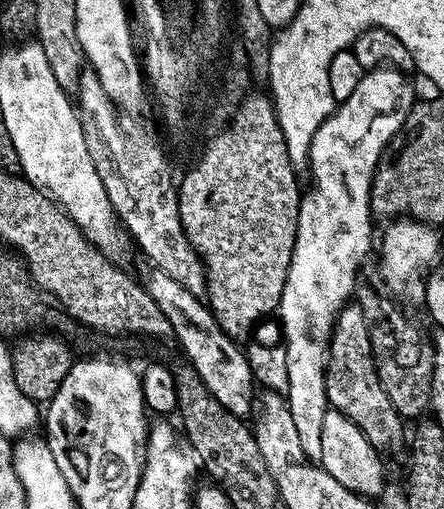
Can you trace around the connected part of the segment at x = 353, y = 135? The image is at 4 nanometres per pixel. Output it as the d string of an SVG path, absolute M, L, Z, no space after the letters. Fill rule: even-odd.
M379 66L377 69L373 71L363 72L362 78L360 79L360 83L356 83L356 91L352 91L348 95L348 99L344 99L338 106L335 108L334 112L331 113L330 117L324 123L320 123L320 127L315 133L315 137L311 141L310 145L310 153L308 160L308 168L310 167L310 177L314 180L314 186L311 187L310 190L305 190L302 193L302 201L298 205L298 230L296 231L296 239L294 240L294 250L292 251L292 259L290 260L290 266L288 267L288 275L286 276L286 286L284 287L284 291L282 292L282 302L278 304L278 308L276 310L277 316L282 316L282 329L286 332L286 341L284 340L284 348L286 350L286 363L288 367L288 387L286 388L285 396L288 398L288 421L294 424L294 430L292 430L293 436L296 436L300 439L300 443L306 441L306 448L303 449L302 453L306 452L307 449L314 449L314 459L318 459L321 455L321 447L320 447L320 439L321 439L321 421L324 419L324 415L328 410L328 402L326 400L326 374L324 372L324 362L328 356L328 344L330 340L330 334L333 330L334 323L338 319L338 314L342 312L344 306L351 300L350 292L354 289L354 284L358 281L358 264L361 263L362 260L365 259L366 256L370 253L370 221L372 222L372 214L370 211L370 188L374 185L374 170L378 168L378 163L382 159L383 153L386 152L388 146L395 140L397 133L398 136L403 132L406 120L408 119L408 115L410 114L410 108L416 104L416 96L414 97L416 91L414 89L413 83L407 78L409 77L403 70L393 67L393 66Z

